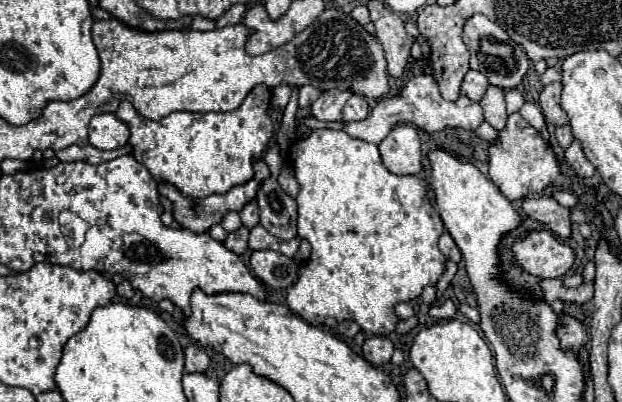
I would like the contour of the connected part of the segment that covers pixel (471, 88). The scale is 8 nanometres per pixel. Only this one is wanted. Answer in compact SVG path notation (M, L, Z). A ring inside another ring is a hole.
M469 71L469 73L465 75L465 79L463 79L461 93L467 95L471 101L479 101L479 99L483 99L487 87L489 87L489 81L487 81L487 77L485 77L483 73L479 73L479 71Z

